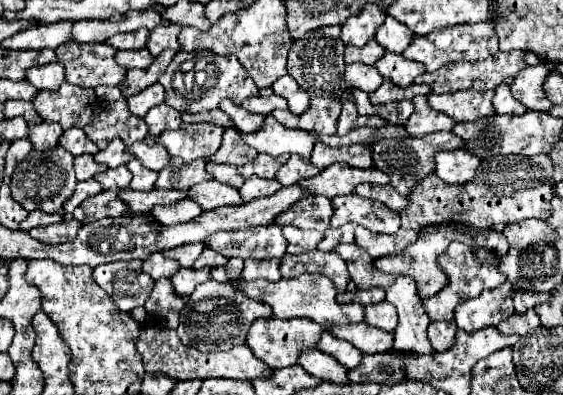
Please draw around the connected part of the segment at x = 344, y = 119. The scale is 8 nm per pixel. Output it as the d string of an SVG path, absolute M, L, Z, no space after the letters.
M343 99L343 109L341 109L341 115L339 115L339 123L337 123L337 135L347 135L353 127L363 127L363 125L369 125L369 127L383 127L387 121L377 117L377 115L371 115L371 117L363 117L357 113L357 107L355 107L355 101L353 99Z

